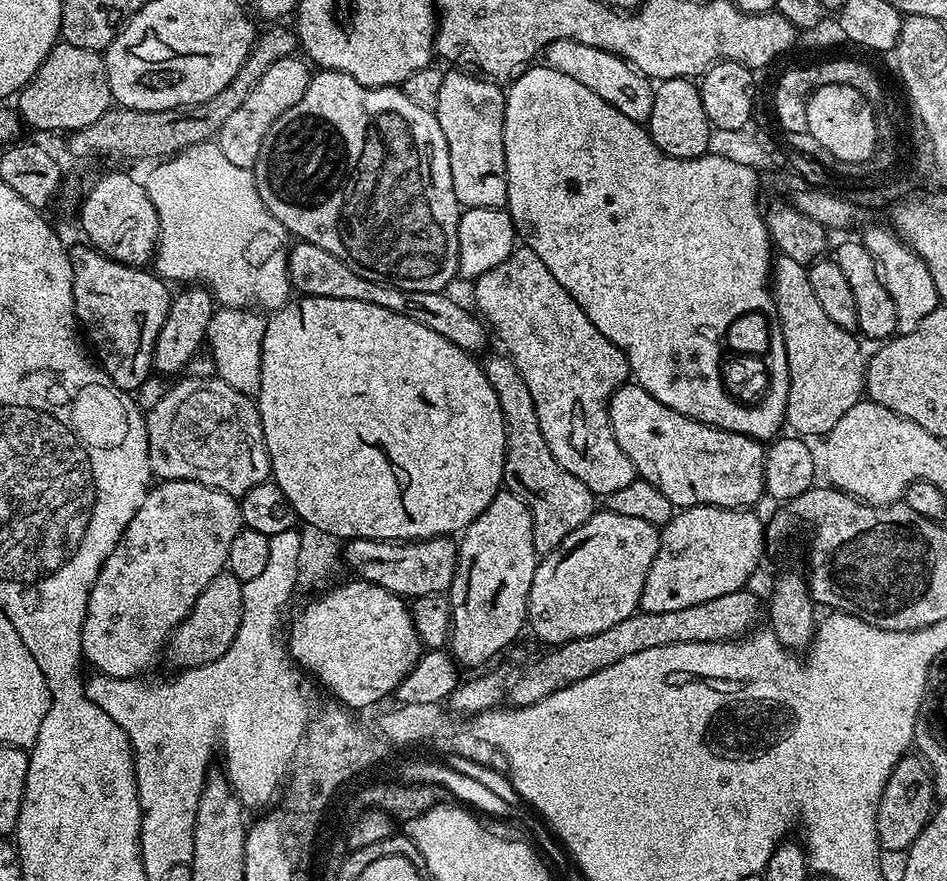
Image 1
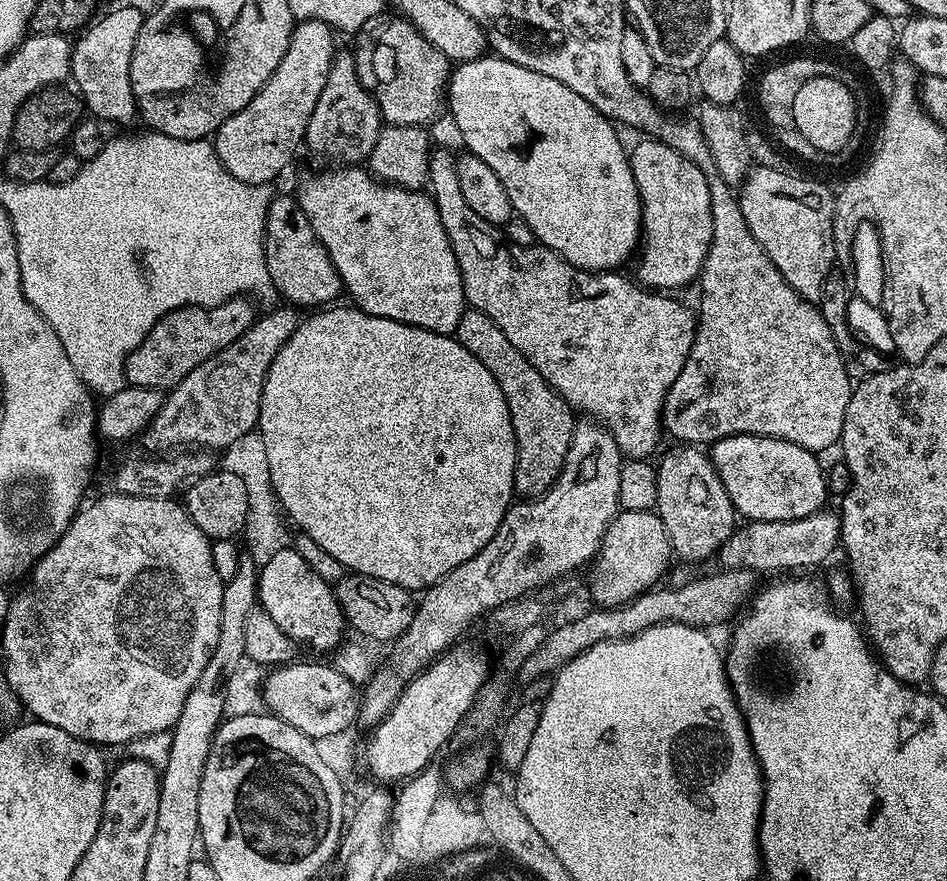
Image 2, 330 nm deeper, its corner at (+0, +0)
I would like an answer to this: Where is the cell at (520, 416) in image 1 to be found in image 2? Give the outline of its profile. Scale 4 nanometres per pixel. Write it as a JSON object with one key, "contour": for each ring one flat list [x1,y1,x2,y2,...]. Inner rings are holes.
{"contour":[[469,307,458,318,455,338,498,382,502,398,510,410,510,422,516,435,516,469,514,470,514,492,520,498,535,498,547,490,558,478,570,450,572,431,578,420,573,409,548,385,546,378,538,374,525,356,510,343,510,338,494,326,494,322,477,308]]}

